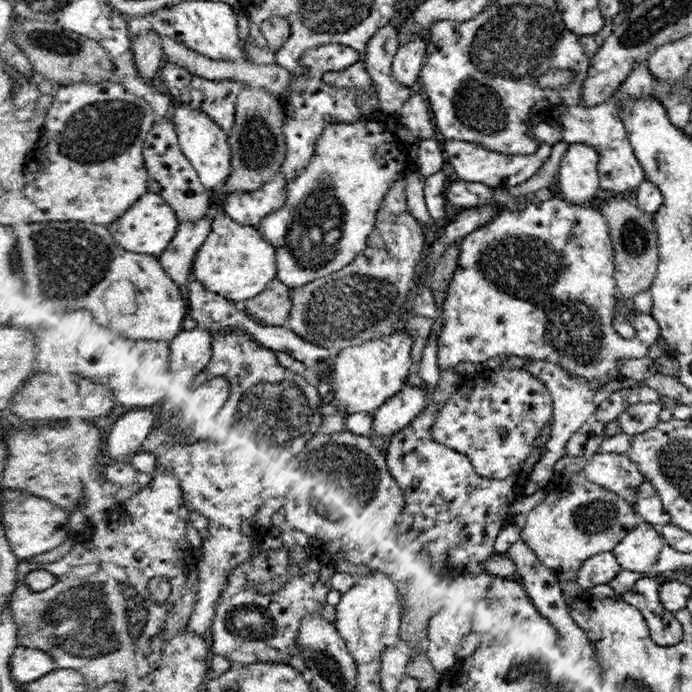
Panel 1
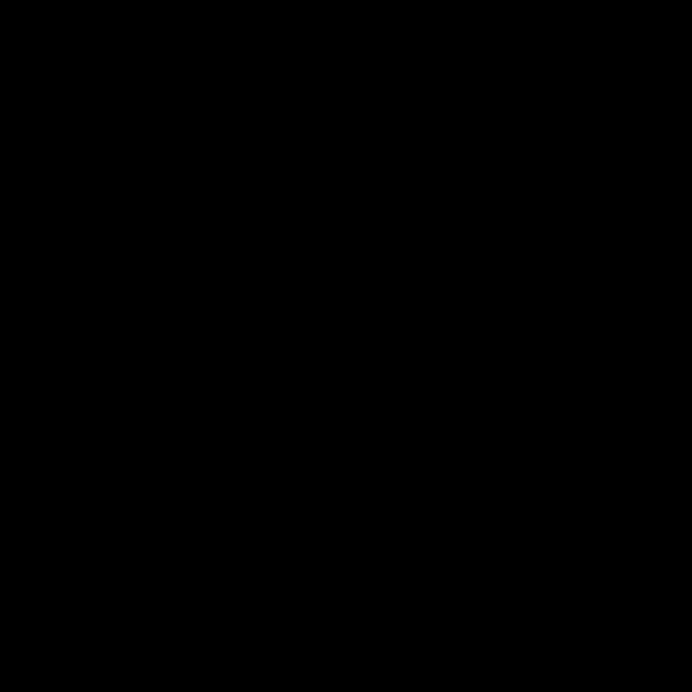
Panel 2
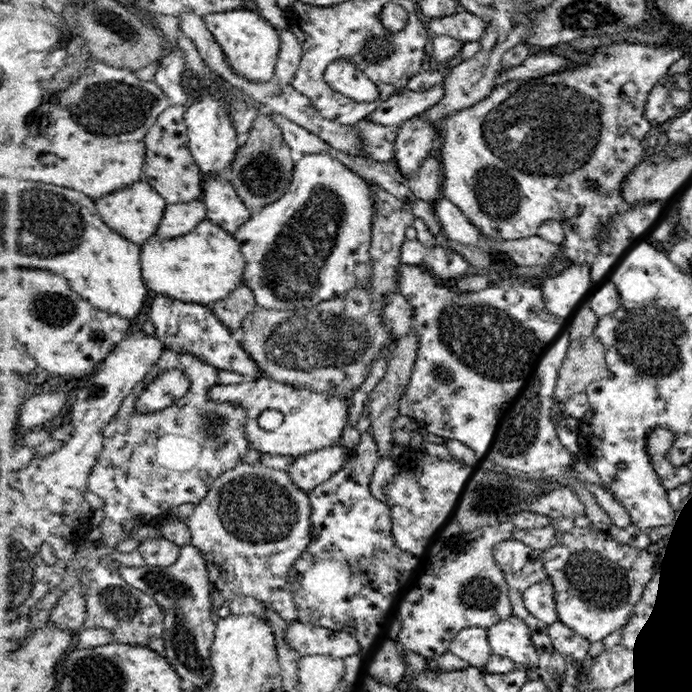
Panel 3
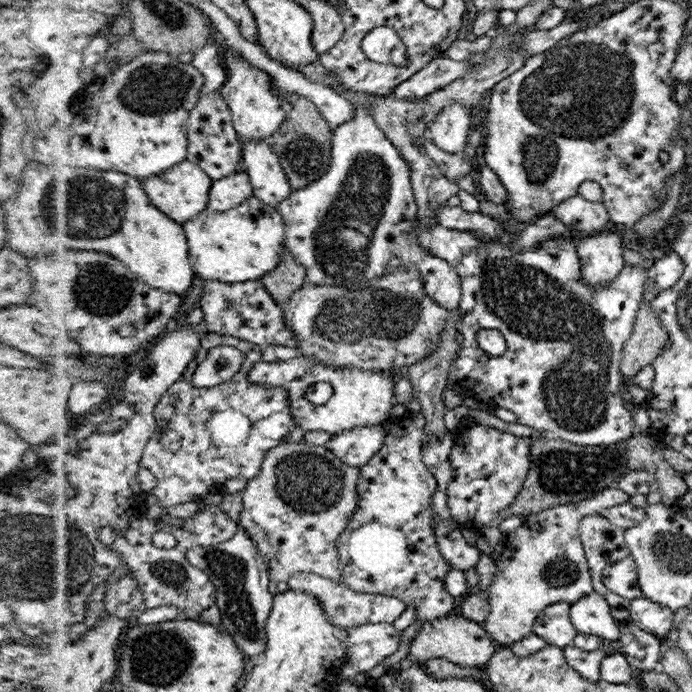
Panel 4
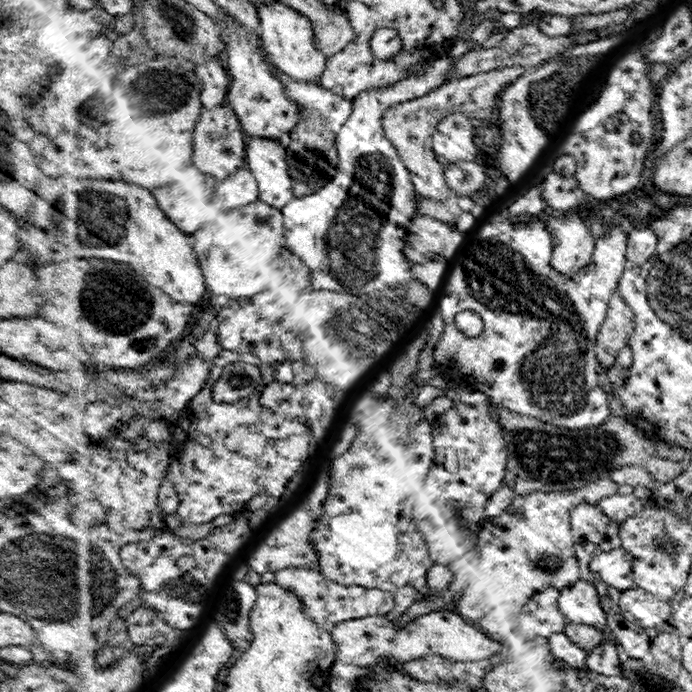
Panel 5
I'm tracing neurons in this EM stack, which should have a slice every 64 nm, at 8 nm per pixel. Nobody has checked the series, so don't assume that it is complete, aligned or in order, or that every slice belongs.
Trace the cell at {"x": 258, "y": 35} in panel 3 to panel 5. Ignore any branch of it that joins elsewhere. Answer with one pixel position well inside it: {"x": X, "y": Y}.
{"x": 288, "y": 37}

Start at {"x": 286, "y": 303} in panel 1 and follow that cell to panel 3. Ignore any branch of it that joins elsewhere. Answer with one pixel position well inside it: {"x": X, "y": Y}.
{"x": 233, "y": 311}

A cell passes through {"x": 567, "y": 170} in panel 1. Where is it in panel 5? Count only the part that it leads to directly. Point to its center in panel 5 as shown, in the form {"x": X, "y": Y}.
{"x": 573, "y": 245}

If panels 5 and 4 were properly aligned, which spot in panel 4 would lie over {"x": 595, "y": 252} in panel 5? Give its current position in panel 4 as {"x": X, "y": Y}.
{"x": 623, "y": 276}

